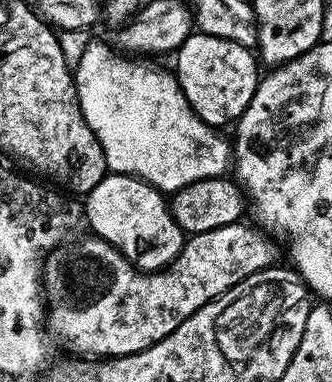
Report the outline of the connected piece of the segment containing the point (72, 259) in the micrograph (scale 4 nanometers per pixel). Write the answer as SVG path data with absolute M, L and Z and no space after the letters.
M244 221L232 222L211 232L192 235L182 245L177 257L164 268L157 268L161 270L154 274L137 270L141 268L123 257L121 251L104 238L88 236L82 242L74 241L64 248L54 249L43 262L43 294L47 299L48 329L56 337L58 334L77 354L122 358L124 354L151 348L151 344L171 336L171 332L175 332L175 328L179 328L179 324L183 324L183 320L190 318L199 308L220 294L226 294L244 278L260 270L268 270L278 261L277 246L273 243L276 241L264 229L245 225Z

